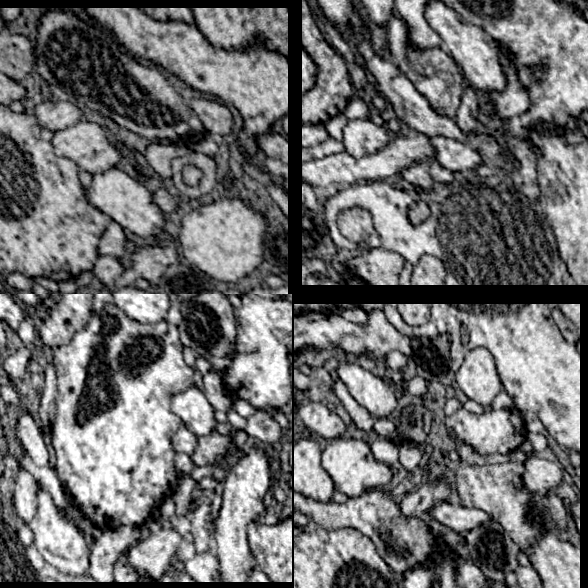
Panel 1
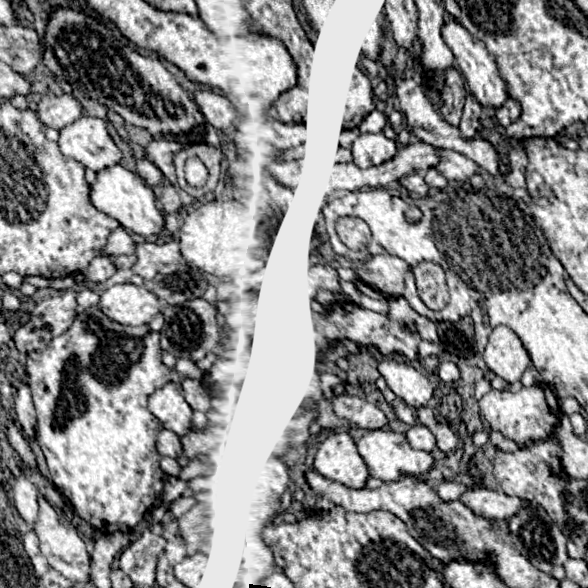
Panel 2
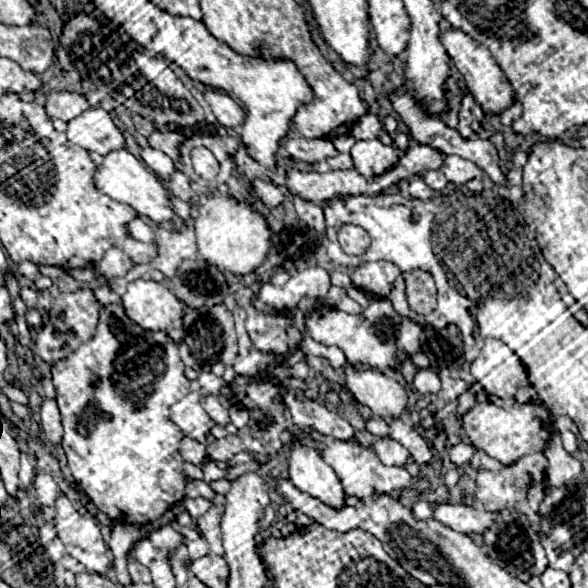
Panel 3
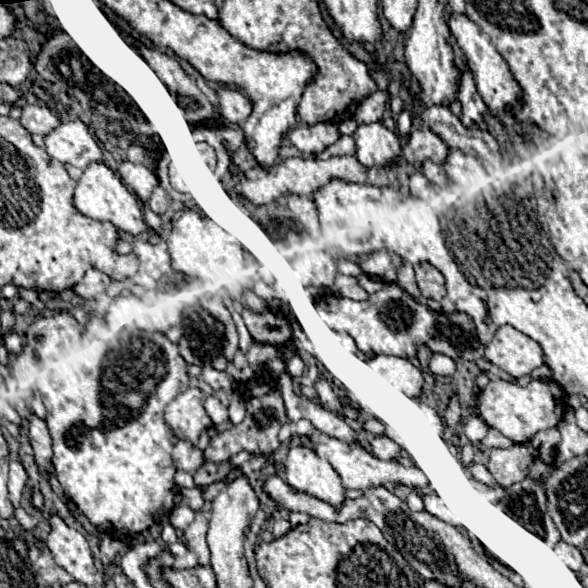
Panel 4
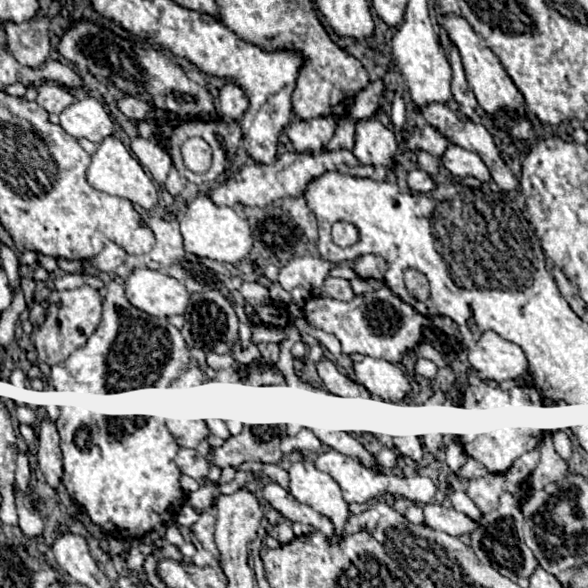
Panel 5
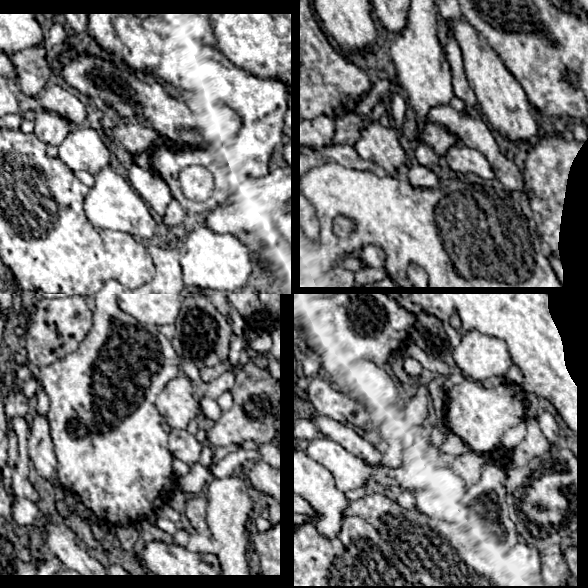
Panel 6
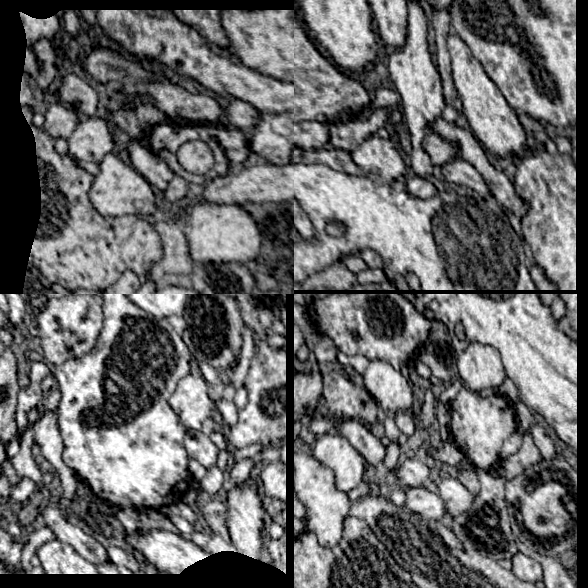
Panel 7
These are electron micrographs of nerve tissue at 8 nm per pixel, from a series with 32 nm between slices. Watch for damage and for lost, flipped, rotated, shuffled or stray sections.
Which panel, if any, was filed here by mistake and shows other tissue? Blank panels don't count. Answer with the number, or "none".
none

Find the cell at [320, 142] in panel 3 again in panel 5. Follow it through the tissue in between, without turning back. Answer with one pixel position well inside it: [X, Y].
[307, 137]

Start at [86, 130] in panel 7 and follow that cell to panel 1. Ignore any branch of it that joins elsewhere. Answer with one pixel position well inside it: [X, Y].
[86, 143]

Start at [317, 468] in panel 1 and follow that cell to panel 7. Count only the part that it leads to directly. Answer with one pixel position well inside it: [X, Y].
[325, 513]

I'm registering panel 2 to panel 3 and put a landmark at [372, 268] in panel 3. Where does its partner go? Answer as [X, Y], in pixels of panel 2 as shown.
[379, 263]

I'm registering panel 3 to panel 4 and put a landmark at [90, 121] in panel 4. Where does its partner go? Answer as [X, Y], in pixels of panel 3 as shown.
[109, 107]

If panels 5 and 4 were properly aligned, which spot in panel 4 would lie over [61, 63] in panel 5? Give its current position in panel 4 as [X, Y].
[42, 83]

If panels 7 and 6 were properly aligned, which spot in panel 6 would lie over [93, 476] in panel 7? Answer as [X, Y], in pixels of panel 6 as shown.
[91, 494]

